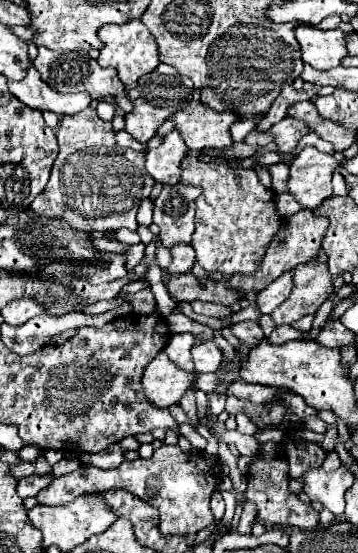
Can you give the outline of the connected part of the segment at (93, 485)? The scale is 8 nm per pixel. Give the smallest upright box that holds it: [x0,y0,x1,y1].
[35,444,223,536]

